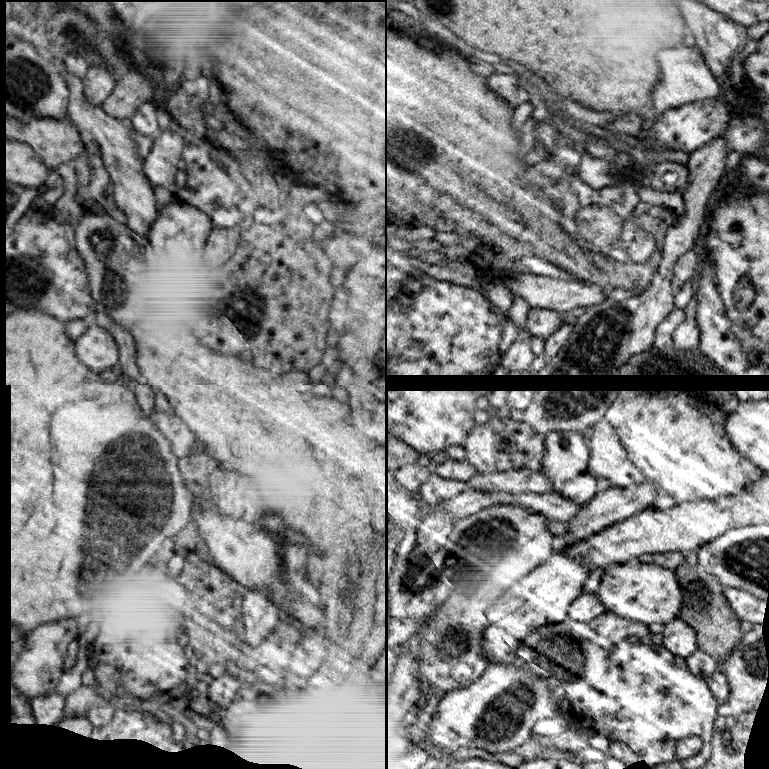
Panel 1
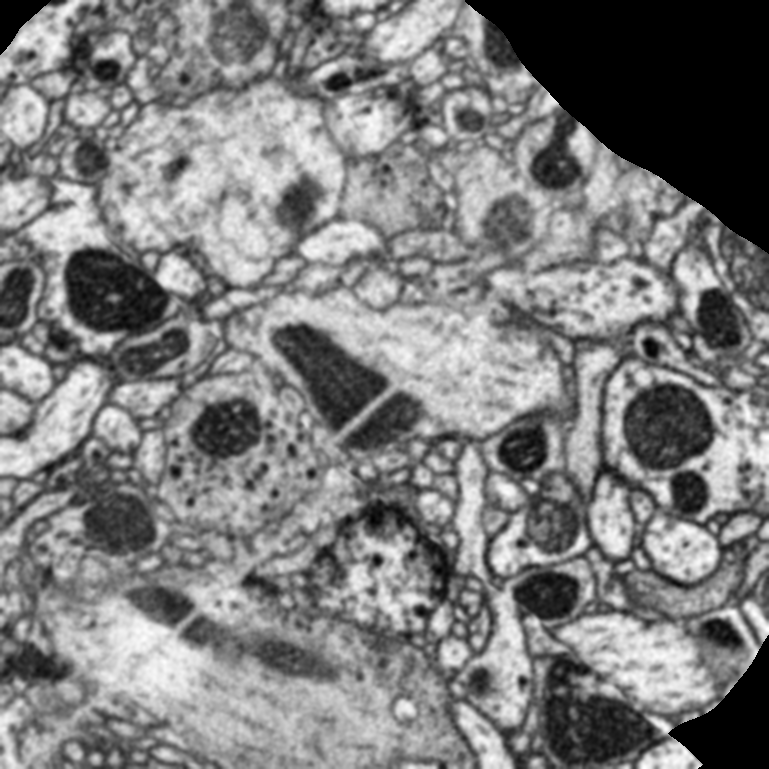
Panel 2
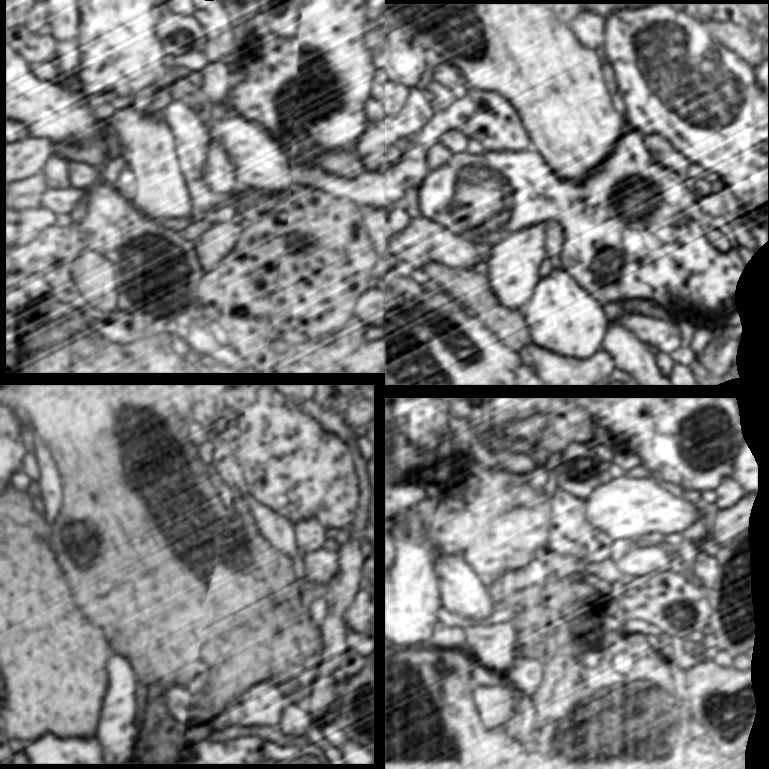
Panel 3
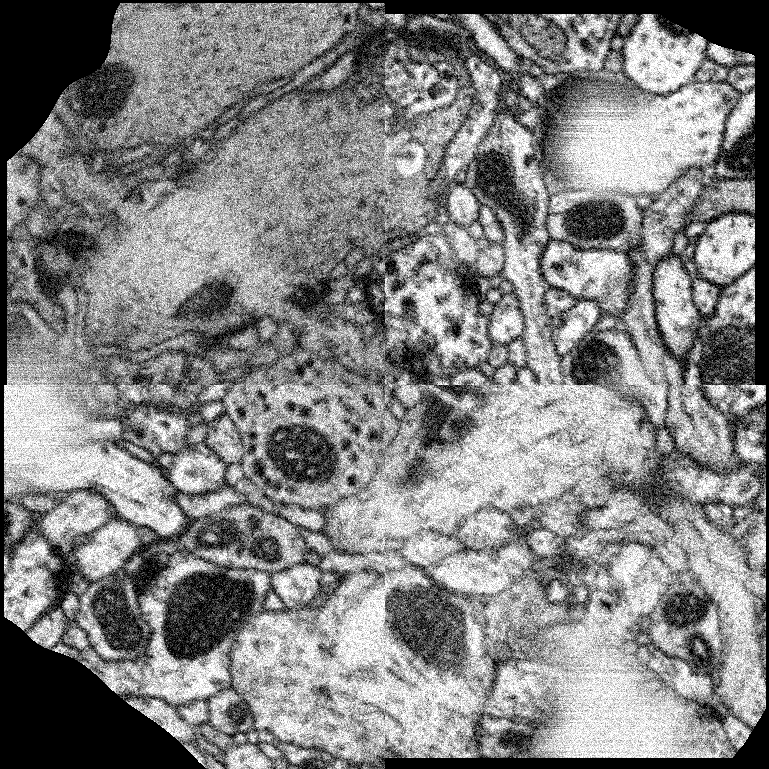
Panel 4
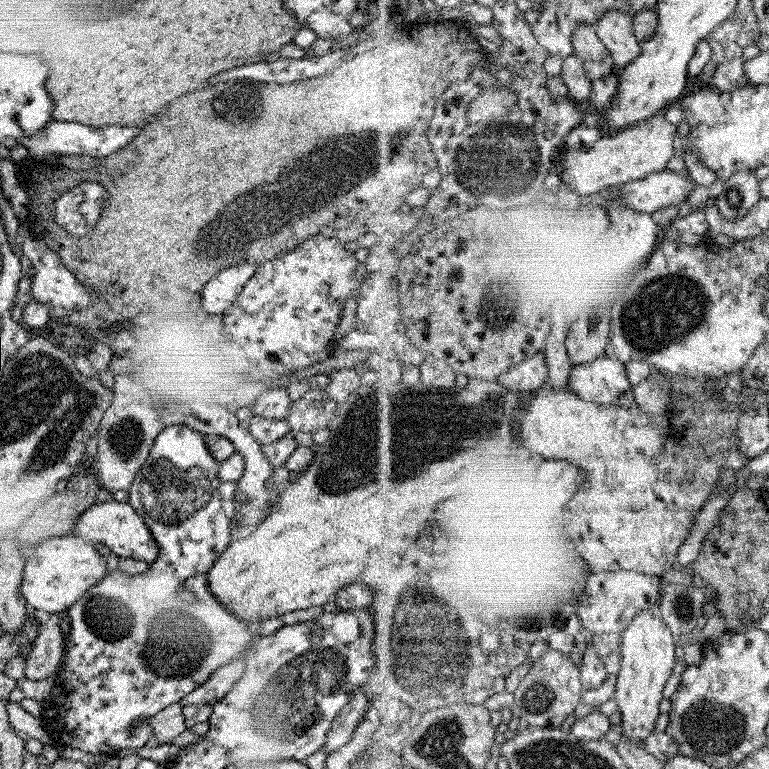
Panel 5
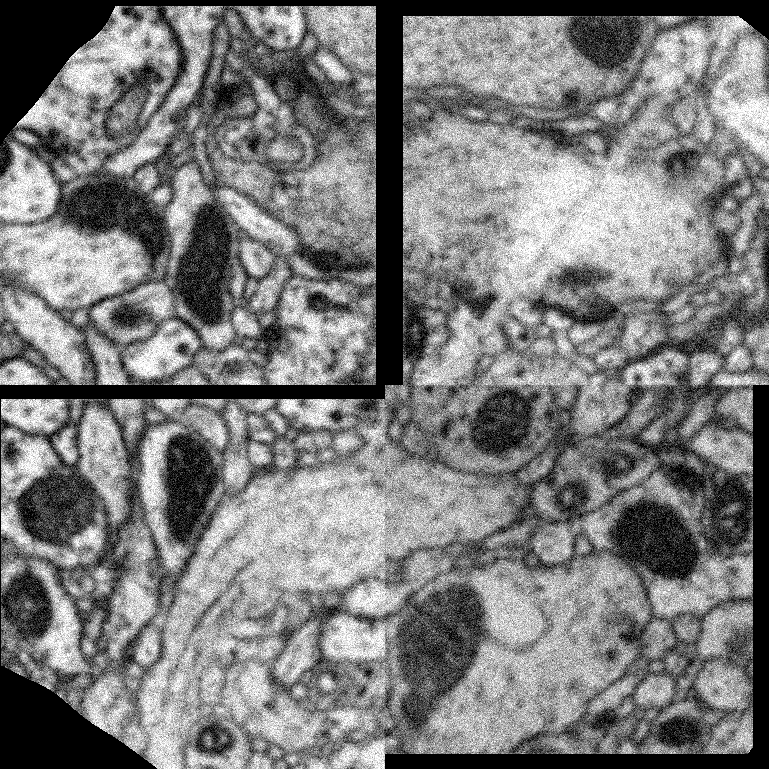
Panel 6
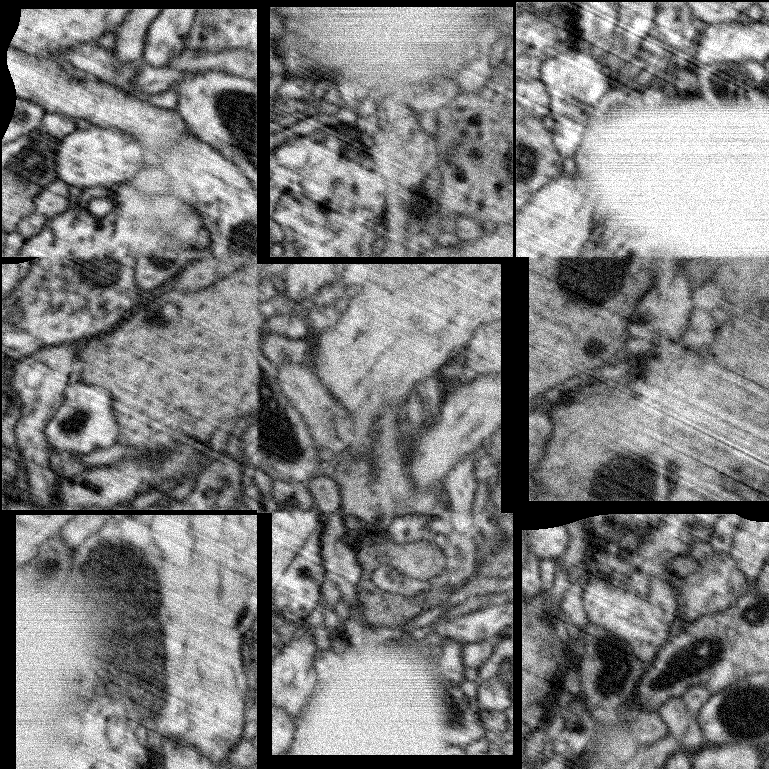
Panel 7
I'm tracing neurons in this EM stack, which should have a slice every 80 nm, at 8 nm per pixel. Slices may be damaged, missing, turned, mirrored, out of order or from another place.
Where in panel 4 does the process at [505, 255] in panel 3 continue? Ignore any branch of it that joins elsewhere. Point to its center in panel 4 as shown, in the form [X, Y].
[679, 320]

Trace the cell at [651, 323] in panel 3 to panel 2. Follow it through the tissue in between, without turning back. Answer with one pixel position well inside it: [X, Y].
[744, 525]

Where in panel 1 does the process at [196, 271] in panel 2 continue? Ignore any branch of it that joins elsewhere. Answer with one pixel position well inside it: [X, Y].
[95, 349]

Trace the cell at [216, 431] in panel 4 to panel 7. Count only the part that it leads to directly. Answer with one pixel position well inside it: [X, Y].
[532, 94]

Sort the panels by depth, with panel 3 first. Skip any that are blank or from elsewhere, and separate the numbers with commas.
3, 5, 2, 4, 6, 1, 7

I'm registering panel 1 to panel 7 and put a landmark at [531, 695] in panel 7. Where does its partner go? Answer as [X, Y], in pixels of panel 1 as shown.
[238, 81]

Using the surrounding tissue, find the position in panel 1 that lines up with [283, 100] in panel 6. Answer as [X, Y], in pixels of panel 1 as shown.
[633, 183]

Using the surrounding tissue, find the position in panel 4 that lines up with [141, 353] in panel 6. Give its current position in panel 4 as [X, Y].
[599, 258]

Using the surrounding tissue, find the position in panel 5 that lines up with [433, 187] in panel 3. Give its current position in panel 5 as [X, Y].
[185, 442]

